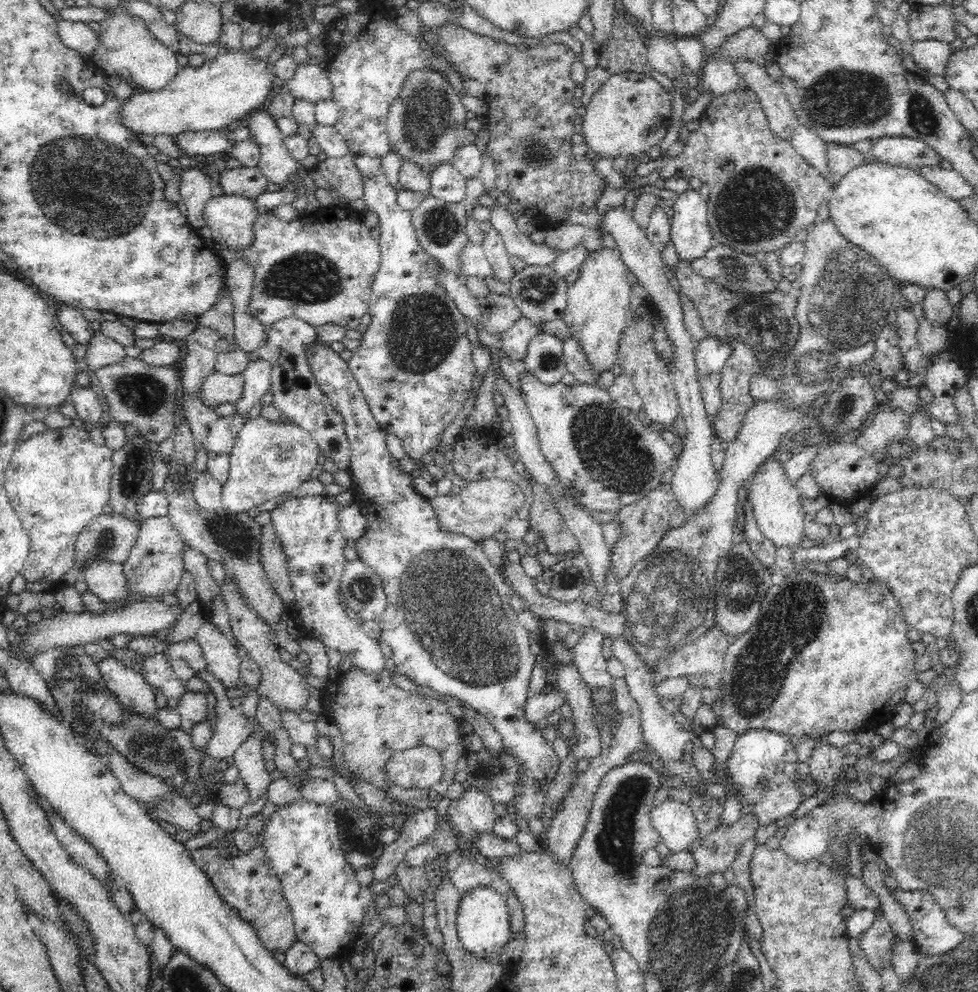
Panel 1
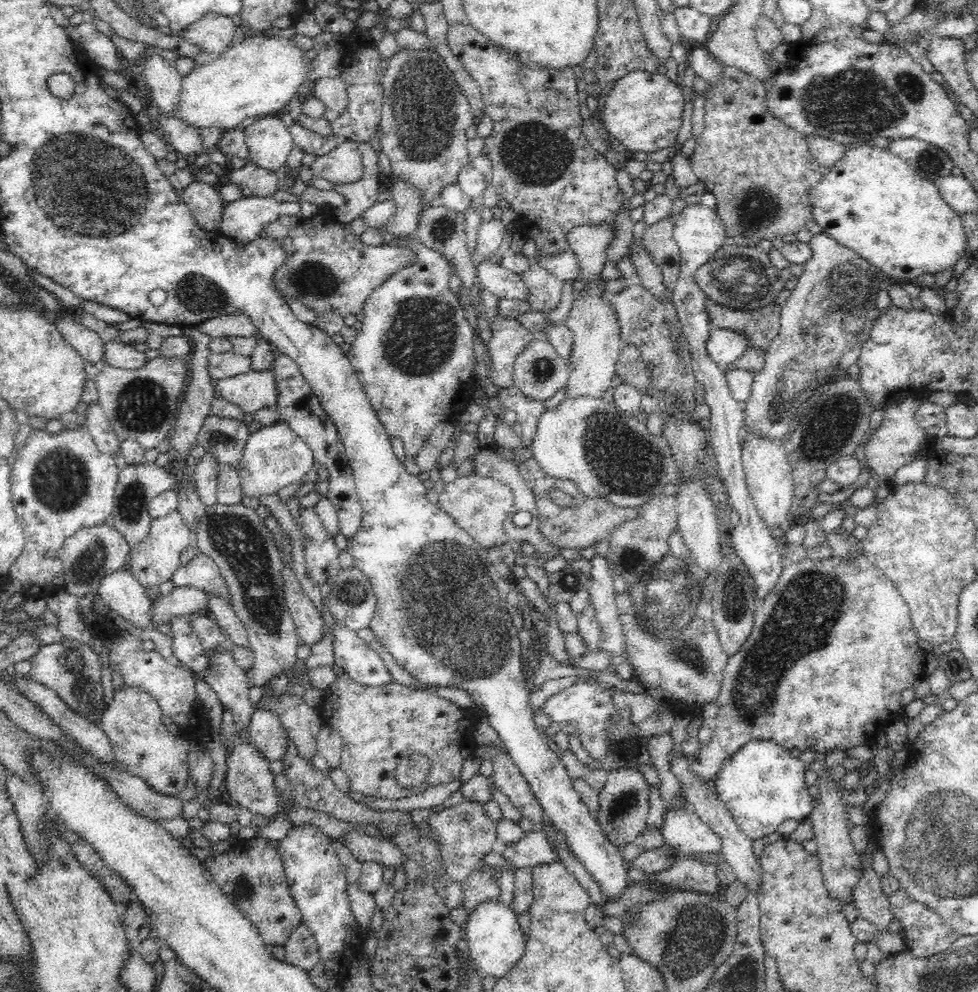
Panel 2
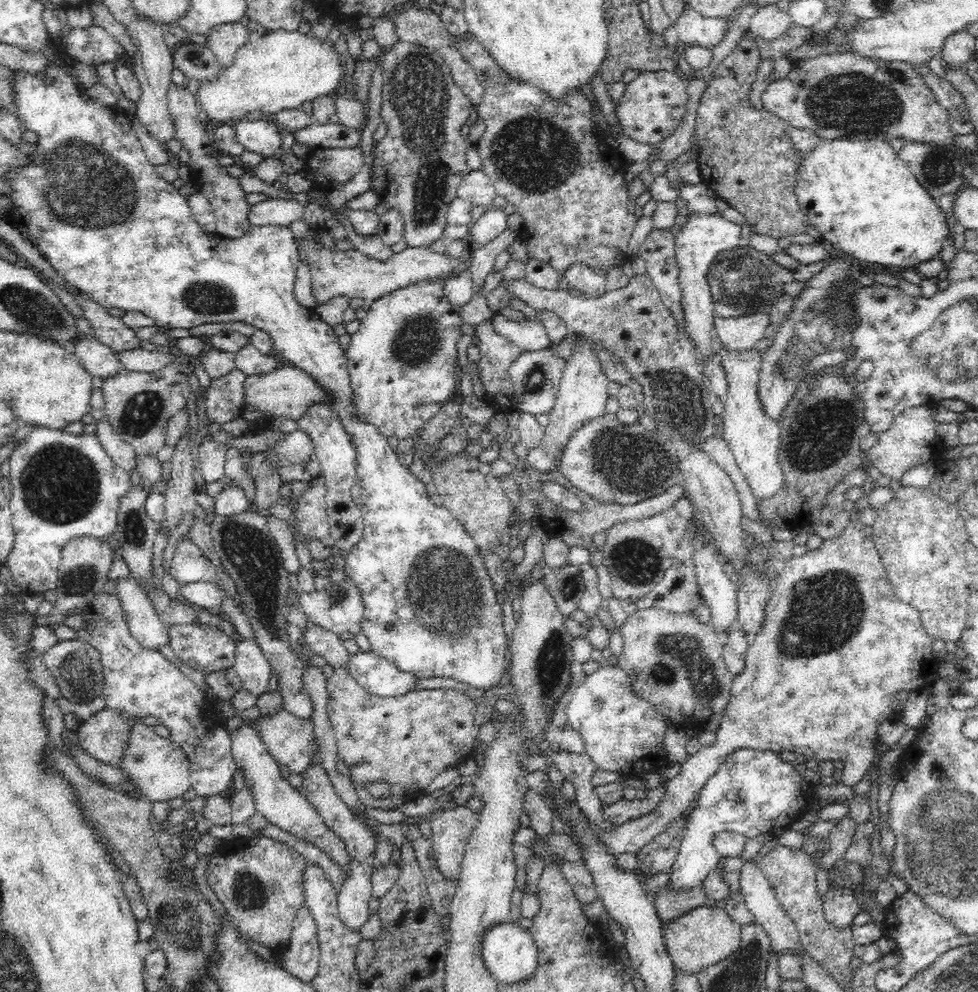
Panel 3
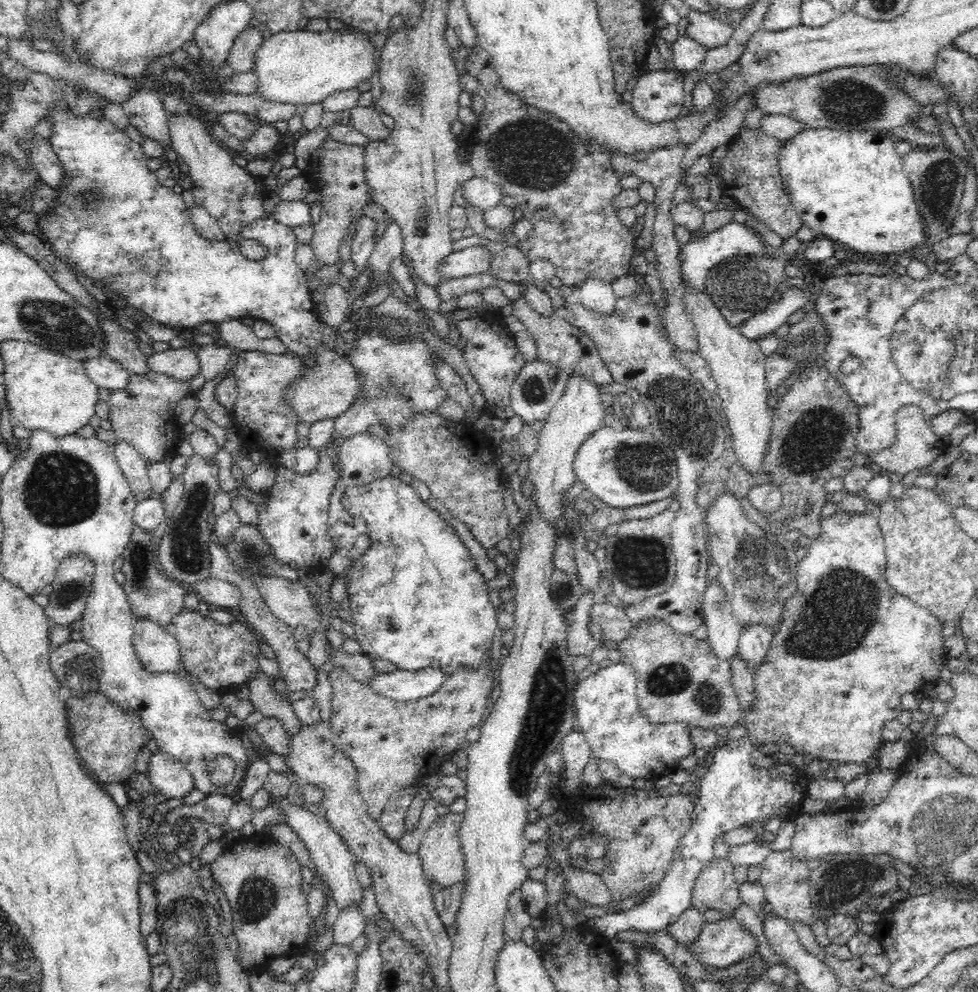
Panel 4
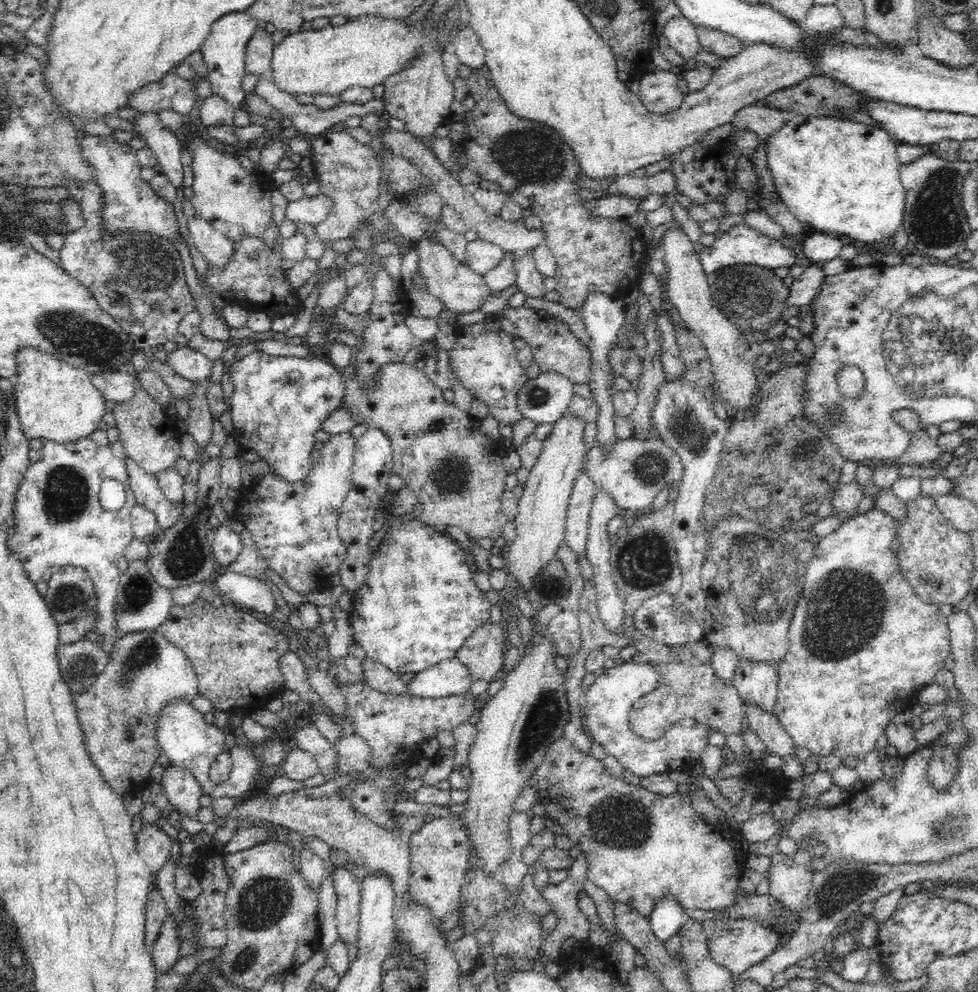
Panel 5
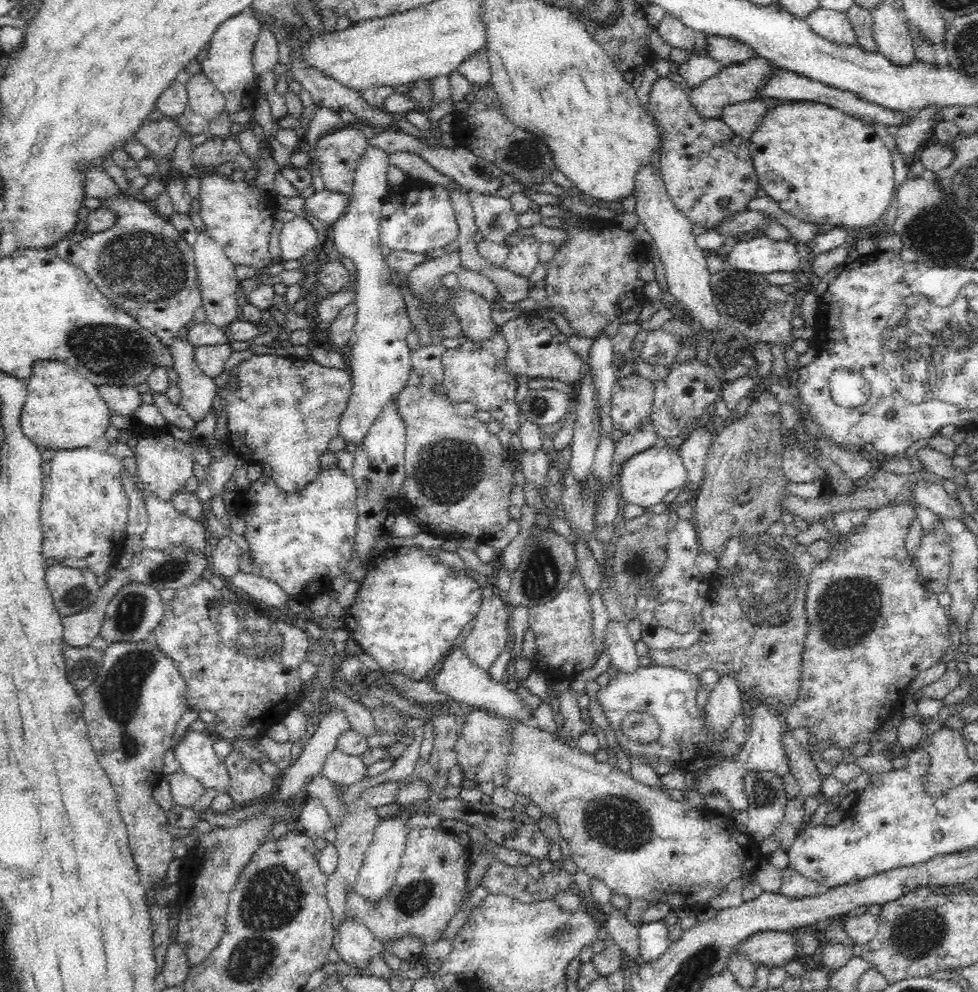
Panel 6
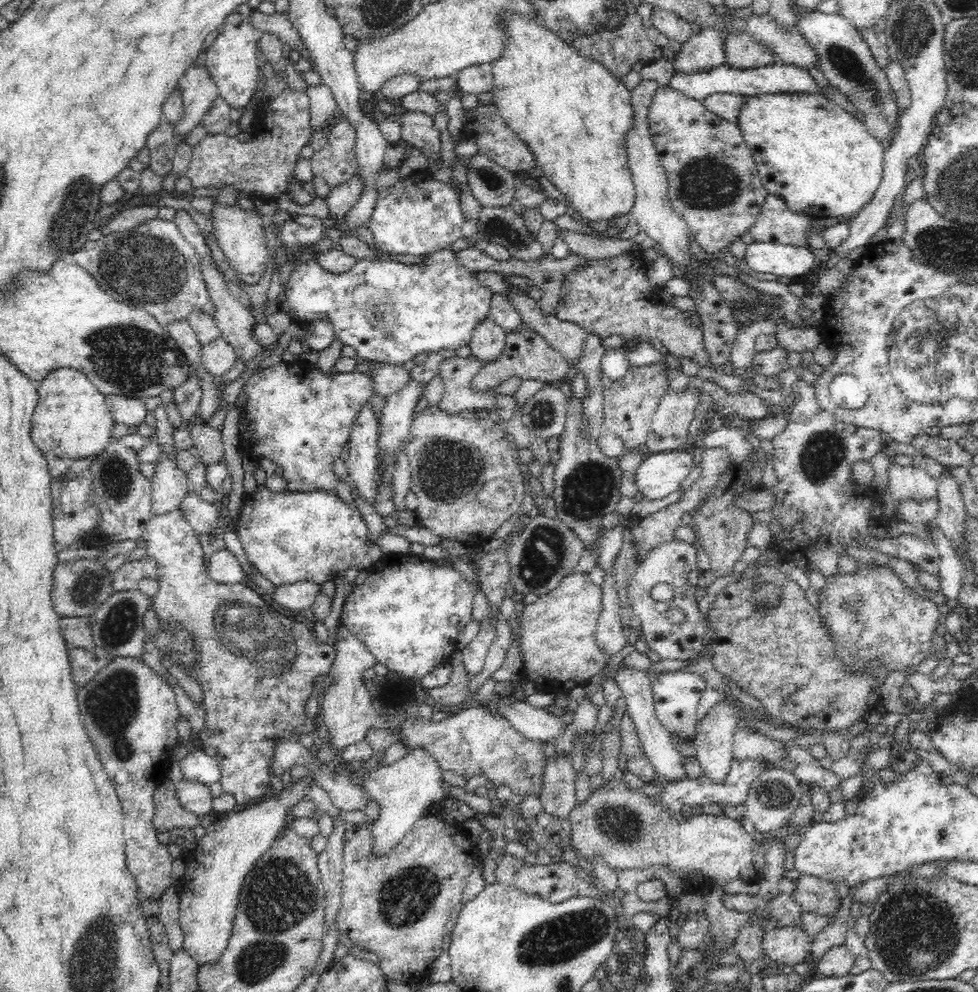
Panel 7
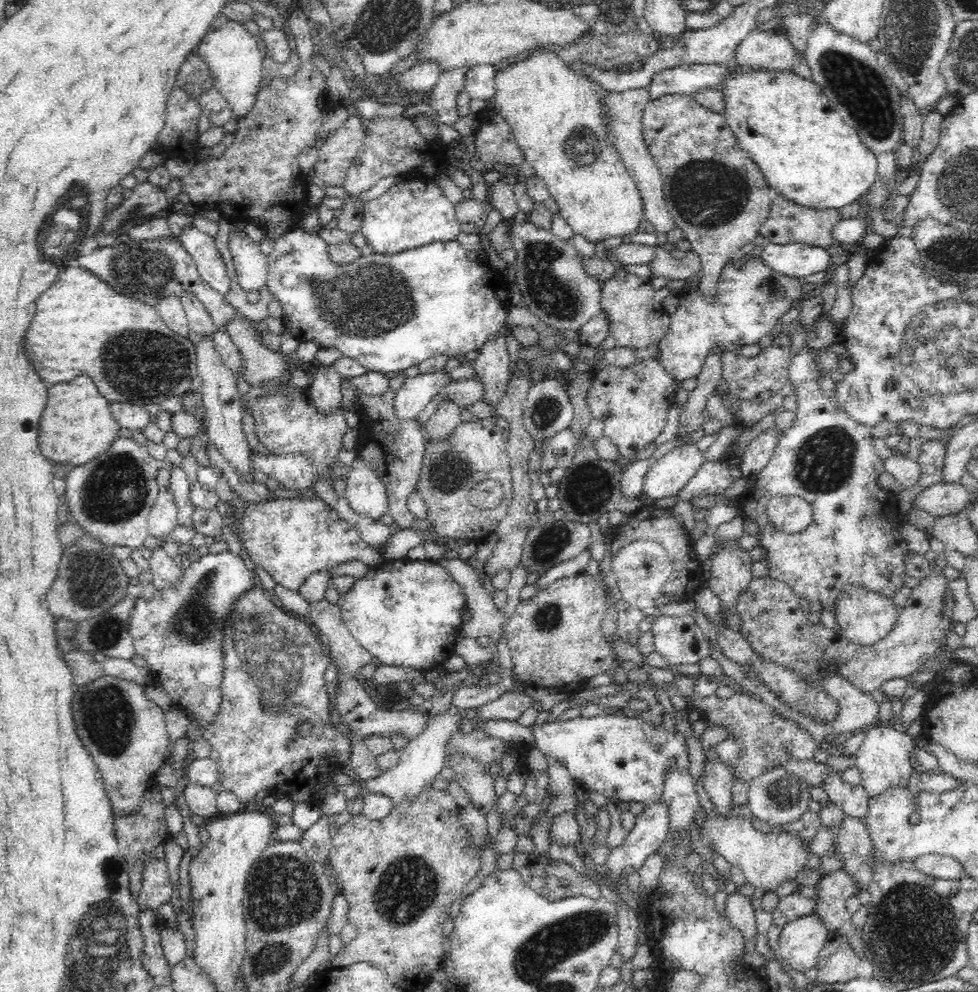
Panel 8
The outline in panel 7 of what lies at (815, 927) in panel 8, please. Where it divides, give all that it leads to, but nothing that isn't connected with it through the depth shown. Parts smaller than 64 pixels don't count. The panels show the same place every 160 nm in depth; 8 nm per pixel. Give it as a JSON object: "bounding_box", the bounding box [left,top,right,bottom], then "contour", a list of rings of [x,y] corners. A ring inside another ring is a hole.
{"bounding_box":[761,926,811,969],"contour":[[[777,926],[763,934],[761,954],[780,967],[791,969],[795,964],[806,962],[811,948],[810,936],[802,927]]]}

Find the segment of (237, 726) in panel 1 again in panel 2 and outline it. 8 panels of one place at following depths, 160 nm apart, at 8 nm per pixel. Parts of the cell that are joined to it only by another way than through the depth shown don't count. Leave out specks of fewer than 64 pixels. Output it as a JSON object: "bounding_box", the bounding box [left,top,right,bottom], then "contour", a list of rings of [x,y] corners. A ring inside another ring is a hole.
{"bounding_box":[246,709,290,762],"contour":[[[256,709],[250,718],[246,735],[250,736],[246,741],[250,740],[250,745],[269,762],[282,760],[288,750],[290,735],[282,727],[278,714],[270,710]]]}

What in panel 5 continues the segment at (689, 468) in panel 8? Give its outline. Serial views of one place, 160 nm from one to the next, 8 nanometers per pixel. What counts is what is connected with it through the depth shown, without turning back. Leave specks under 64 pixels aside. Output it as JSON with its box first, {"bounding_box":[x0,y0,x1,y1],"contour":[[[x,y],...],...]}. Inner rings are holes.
{"bounding_box":[583,438,683,511],"contour":[[[660,438],[616,439],[609,451],[600,443],[589,445],[583,457],[583,472],[594,482],[596,490],[607,492],[620,509],[642,511],[648,509],[662,488],[678,484],[683,477],[683,462],[676,451],[668,448]]]}

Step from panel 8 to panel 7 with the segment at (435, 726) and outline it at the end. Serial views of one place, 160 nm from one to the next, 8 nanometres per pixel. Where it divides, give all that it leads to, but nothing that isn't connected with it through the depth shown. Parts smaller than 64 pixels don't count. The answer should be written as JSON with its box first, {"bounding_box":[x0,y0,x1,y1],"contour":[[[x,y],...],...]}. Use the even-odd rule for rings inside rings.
{"bounding_box":[306,749,444,858],"contour":[[[412,749],[401,760],[391,766],[370,768],[364,774],[365,790],[369,799],[379,804],[380,812],[375,821],[371,821],[364,810],[344,812],[333,806],[326,791],[316,784],[308,790],[306,799],[312,800],[321,812],[325,812],[330,819],[340,819],[356,825],[366,825],[372,832],[372,858],[384,857],[394,849],[401,839],[410,832],[414,823],[420,820],[422,814],[431,804],[439,803],[444,797],[442,789],[443,770],[441,764],[436,763],[428,750]]]}

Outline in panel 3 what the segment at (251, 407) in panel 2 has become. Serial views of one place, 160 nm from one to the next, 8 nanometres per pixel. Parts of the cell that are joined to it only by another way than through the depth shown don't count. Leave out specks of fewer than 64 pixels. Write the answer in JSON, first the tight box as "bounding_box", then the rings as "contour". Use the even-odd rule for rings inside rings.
{"bounding_box":[243,363,329,420],"contour":[[[287,363],[280,368],[273,368],[269,373],[246,376],[244,380],[243,404],[249,404],[256,410],[267,416],[285,416],[292,420],[298,420],[305,415],[308,407],[312,405],[328,405],[329,392],[320,389],[314,379],[306,375],[304,371]]]}

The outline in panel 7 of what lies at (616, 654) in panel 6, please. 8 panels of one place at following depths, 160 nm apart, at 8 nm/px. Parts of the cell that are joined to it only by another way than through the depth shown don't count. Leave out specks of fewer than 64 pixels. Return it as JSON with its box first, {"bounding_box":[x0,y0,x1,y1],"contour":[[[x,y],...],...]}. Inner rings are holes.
{"bounding_box":[615,667,687,784],"contour":[[[621,667],[615,676],[615,680],[626,699],[627,713],[634,721],[634,725],[636,725],[636,731],[644,748],[645,756],[650,760],[656,774],[664,776],[670,784],[686,780],[687,773],[682,764],[683,757],[676,749],[671,734],[660,725],[660,720],[656,717],[653,692],[648,673],[630,667]]]}

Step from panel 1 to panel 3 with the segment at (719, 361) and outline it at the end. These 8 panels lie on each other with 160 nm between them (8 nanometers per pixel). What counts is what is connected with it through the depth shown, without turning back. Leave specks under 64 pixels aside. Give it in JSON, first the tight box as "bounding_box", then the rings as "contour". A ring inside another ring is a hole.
{"bounding_box":[713,312,772,352],"contour":[[[769,312],[747,315],[738,319],[716,317],[713,322],[717,344],[723,346],[724,350],[734,352],[755,348],[758,340],[771,333],[772,326]]]}

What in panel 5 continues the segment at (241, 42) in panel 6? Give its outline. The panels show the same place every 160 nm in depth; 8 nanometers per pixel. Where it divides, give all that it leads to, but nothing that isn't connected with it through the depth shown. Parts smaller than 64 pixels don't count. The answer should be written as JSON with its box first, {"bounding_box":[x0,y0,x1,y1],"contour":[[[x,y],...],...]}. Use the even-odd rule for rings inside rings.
{"bounding_box":[200,11,258,110],"contour":[[[246,11],[225,14],[213,24],[207,40],[200,47],[200,52],[206,62],[211,91],[214,95],[228,100],[232,106],[236,107],[236,110],[244,106],[244,101],[248,96],[240,85],[247,73],[245,71],[246,44],[254,36],[258,28],[257,22],[258,20]]]}

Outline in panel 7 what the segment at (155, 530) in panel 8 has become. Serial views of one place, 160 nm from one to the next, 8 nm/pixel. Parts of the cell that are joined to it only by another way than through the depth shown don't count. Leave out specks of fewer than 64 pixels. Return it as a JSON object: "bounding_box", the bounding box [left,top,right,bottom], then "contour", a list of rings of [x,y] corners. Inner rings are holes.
{"bounding_box":[151,448,188,516],"contour":[[[161,448],[161,455],[155,464],[151,482],[151,513],[166,516],[177,510],[188,493],[187,472],[178,467],[176,455],[168,455]]]}

